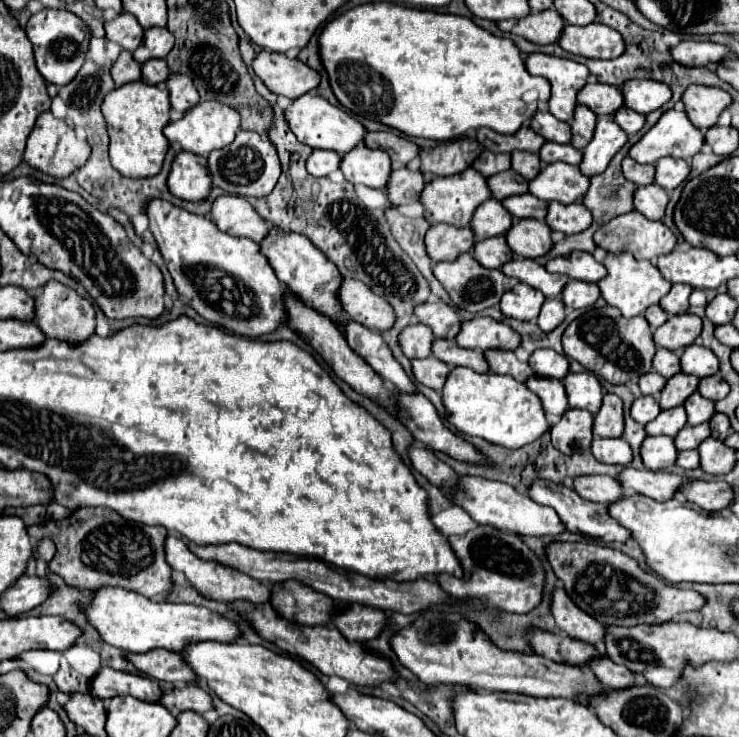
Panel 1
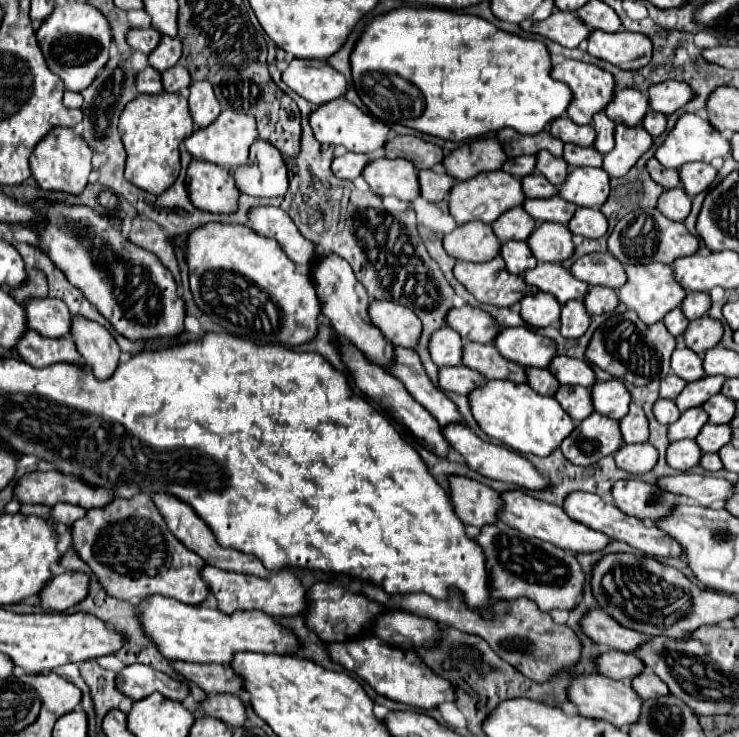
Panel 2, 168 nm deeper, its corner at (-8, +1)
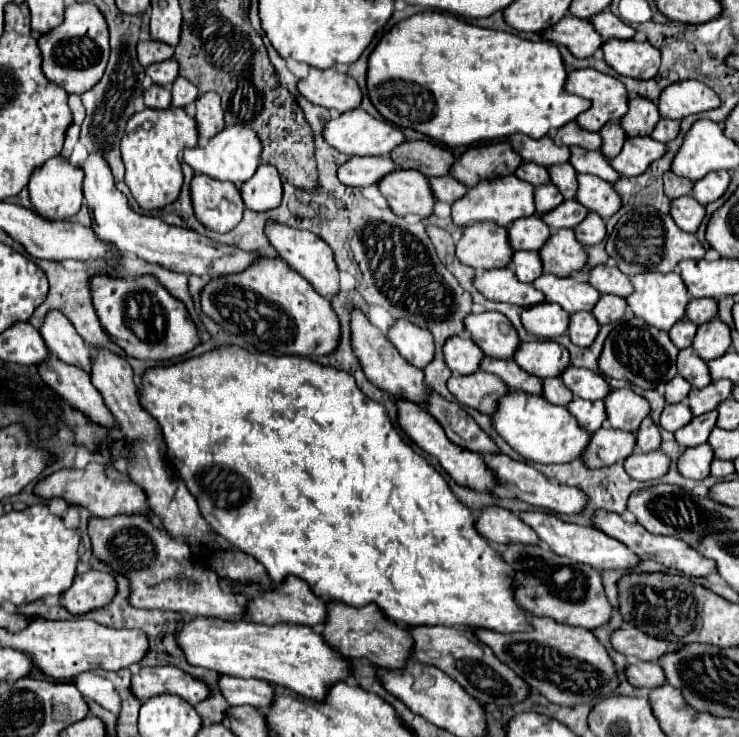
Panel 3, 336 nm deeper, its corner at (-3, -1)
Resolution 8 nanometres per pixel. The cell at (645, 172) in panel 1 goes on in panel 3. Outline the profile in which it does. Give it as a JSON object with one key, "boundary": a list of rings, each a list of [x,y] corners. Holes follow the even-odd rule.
{"boundary":[[[673,172],[665,174],[665,194],[669,200],[681,198],[681,196],[689,196],[693,190],[693,182],[687,178],[679,178]]]}

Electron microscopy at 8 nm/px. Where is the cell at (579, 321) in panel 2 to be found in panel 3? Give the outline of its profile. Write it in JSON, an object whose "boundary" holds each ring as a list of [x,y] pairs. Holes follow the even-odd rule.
{"boundary":[[[591,312],[587,314],[571,314],[571,322],[569,322],[569,338],[571,342],[575,342],[581,348],[587,348],[595,342],[599,334],[599,322],[595,320],[595,316]]]}

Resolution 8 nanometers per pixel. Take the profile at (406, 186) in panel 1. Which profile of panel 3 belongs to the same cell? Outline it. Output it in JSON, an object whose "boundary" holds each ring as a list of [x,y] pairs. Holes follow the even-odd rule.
{"boundary":[[[453,176],[429,178],[429,182],[431,182],[431,190],[435,190],[435,198],[441,202],[447,202],[447,204],[453,204],[455,200],[459,200],[467,192],[467,186],[461,184]]]}

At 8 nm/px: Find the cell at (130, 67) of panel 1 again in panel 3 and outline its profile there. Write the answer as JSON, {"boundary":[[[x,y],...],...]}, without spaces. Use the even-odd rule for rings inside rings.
{"boundary":[[[153,84],[149,90],[145,90],[143,98],[145,98],[145,106],[153,110],[165,110],[171,106],[171,92],[163,86]]]}

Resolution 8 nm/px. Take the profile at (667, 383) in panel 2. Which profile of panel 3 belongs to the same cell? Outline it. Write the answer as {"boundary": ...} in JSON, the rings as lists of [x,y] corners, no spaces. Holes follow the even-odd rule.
{"boundary":[[[675,376],[669,384],[667,384],[667,392],[665,392],[665,398],[667,398],[667,404],[677,404],[677,402],[683,402],[691,392],[691,384],[683,378],[683,376]]]}

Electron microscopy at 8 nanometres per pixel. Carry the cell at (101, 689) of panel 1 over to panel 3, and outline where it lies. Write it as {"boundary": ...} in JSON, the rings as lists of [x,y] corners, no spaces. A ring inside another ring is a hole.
{"boundary":[[[159,666],[159,668],[141,668],[133,674],[131,688],[139,700],[149,700],[157,694],[177,694],[189,704],[199,704],[209,698],[211,690],[203,680],[175,668],[175,666]]]}

